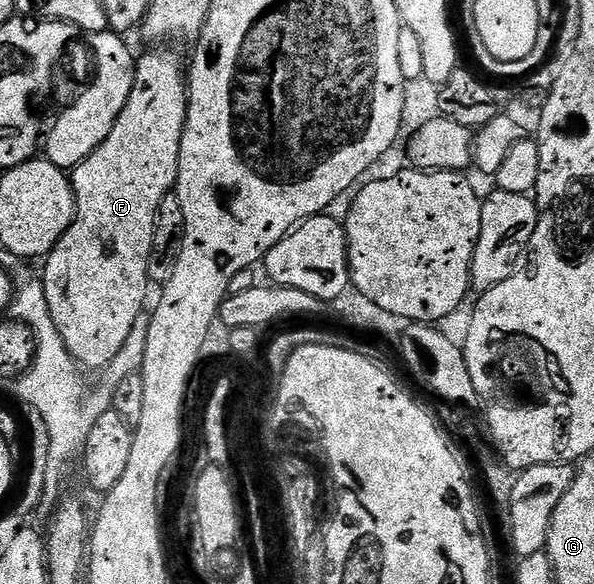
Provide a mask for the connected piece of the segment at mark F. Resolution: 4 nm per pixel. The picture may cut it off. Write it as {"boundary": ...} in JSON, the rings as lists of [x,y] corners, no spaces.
{"boundary":[[[148,49],[144,56],[136,63],[136,79],[131,80],[132,92],[126,101],[126,109],[118,113],[118,121],[114,121],[114,129],[110,129],[110,137],[90,153],[86,161],[82,161],[78,166],[71,168],[70,178],[72,180],[72,191],[76,195],[76,219],[66,229],[66,233],[58,241],[58,245],[53,251],[48,252],[43,260],[44,271],[42,278],[46,289],[46,305],[50,305],[50,317],[54,317],[54,325],[62,337],[68,352],[76,358],[81,368],[100,367],[107,369],[110,361],[118,357],[122,345],[126,345],[126,337],[130,337],[134,321],[145,314],[144,302],[148,299],[148,266],[150,265],[150,253],[154,245],[154,233],[156,232],[156,219],[160,216],[160,206],[167,195],[173,194],[176,178],[178,177],[178,165],[180,164],[180,146],[182,145],[182,133],[186,125],[188,116],[188,84],[186,82],[186,63],[180,60],[180,55],[176,51],[160,51],[164,49]]]}

